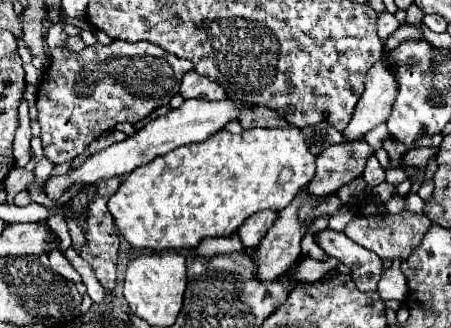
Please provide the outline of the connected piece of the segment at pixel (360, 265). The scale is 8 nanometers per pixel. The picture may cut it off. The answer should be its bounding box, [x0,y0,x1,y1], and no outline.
[313,228,383,292]

